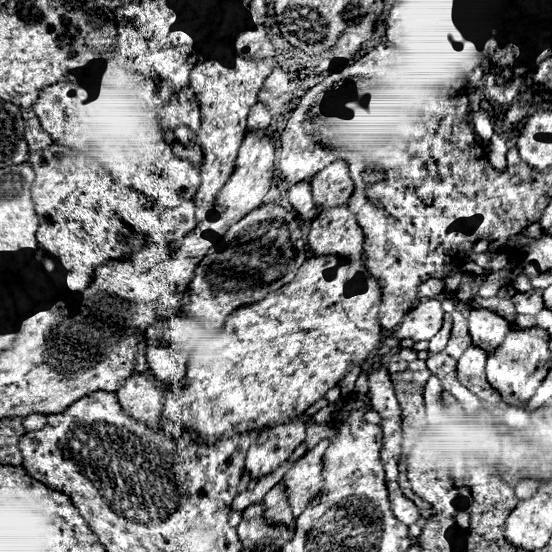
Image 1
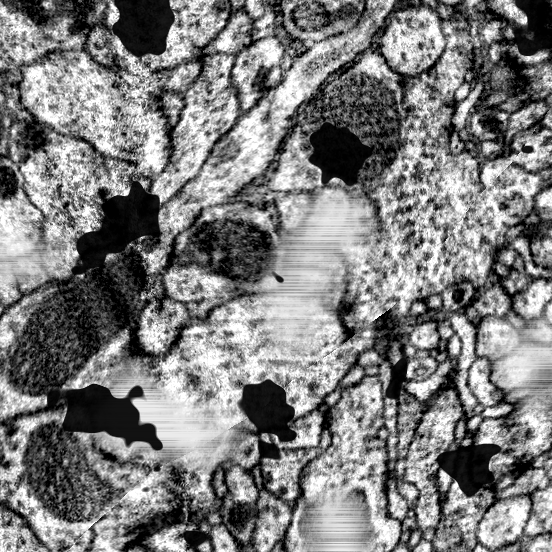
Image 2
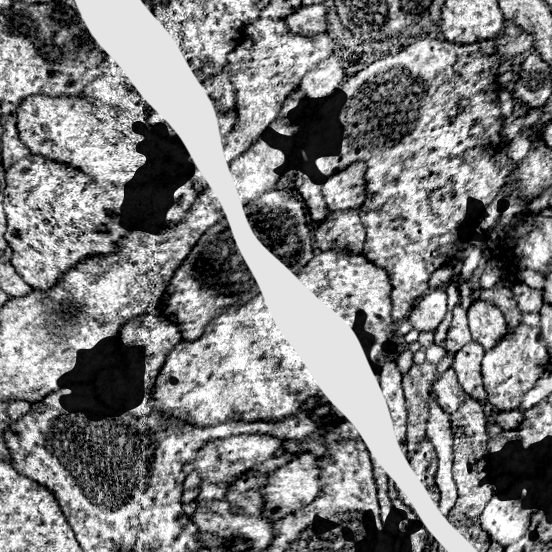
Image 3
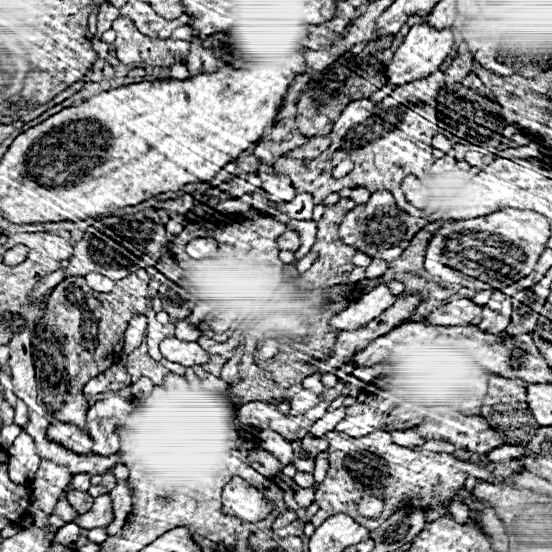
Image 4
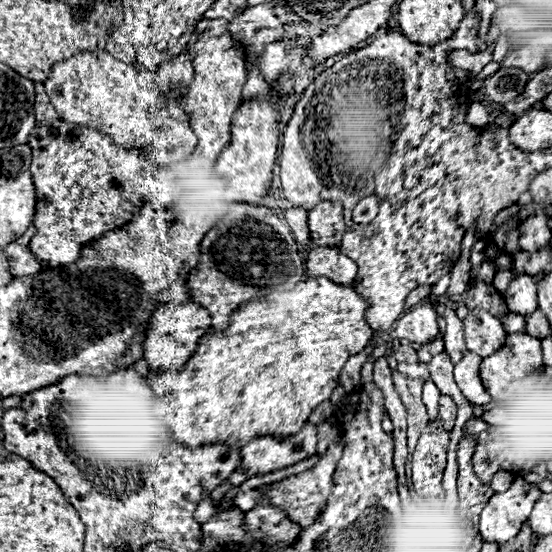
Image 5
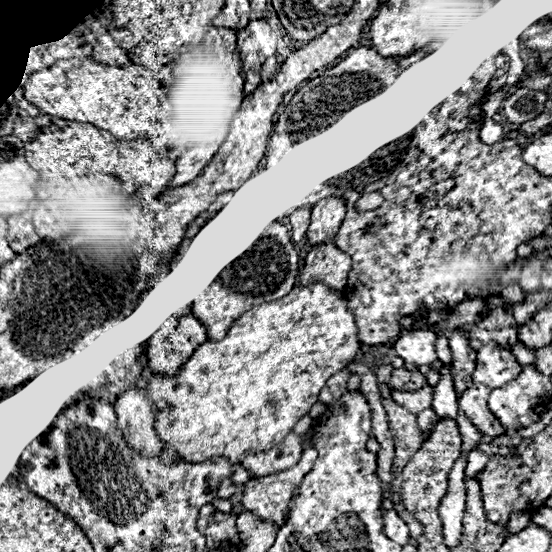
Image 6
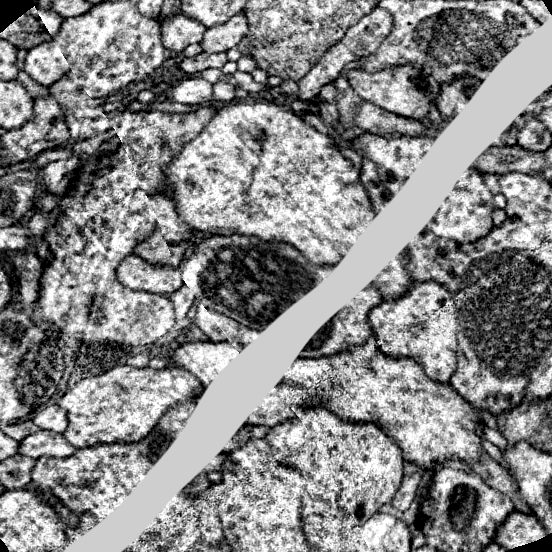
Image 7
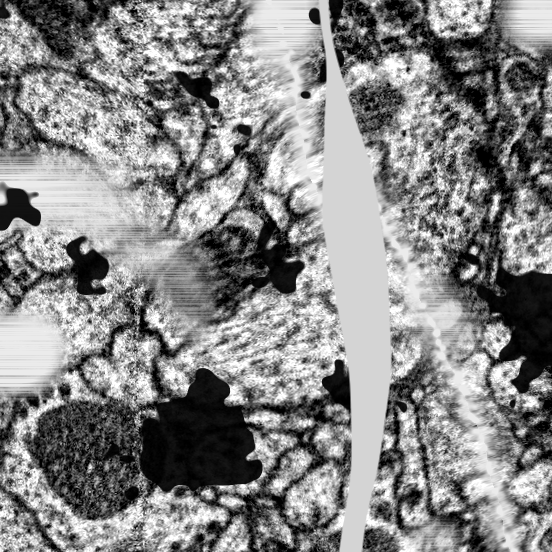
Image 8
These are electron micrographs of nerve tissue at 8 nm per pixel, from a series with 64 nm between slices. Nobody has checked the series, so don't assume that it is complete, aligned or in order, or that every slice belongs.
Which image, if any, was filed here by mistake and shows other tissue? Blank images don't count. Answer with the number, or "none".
4

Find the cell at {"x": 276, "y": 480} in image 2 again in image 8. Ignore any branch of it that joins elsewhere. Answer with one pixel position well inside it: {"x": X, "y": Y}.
{"x": 312, "y": 503}

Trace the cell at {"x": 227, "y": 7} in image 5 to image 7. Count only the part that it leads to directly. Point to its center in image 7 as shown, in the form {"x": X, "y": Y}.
{"x": 42, "y": 442}

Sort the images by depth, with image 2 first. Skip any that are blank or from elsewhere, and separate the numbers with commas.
2, 6, 5, 1, 3, 8, 7

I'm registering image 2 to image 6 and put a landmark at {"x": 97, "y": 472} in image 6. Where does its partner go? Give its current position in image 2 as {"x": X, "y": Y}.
{"x": 56, "y": 472}

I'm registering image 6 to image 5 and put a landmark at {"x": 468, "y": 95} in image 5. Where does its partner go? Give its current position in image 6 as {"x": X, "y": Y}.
{"x": 482, "y": 116}

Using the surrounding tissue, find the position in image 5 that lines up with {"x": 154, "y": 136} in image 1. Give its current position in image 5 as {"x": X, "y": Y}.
{"x": 154, "y": 103}

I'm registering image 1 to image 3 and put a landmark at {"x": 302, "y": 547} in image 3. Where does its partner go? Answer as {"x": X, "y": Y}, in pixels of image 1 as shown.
{"x": 317, "y": 541}

